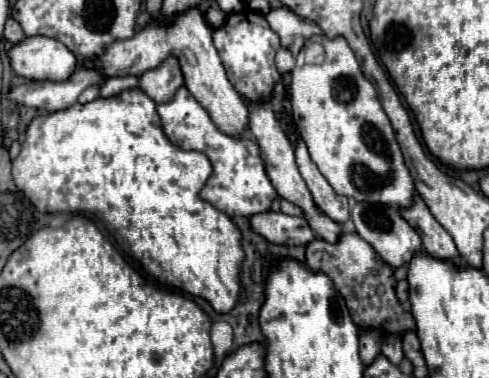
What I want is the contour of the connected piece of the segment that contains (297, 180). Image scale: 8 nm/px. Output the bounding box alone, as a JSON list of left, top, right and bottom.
[248,101,342,243]

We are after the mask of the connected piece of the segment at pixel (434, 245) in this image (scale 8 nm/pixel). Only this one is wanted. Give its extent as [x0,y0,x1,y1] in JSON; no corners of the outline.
[400,195,460,263]

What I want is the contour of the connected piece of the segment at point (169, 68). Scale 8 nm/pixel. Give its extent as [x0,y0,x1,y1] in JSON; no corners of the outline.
[140,59,184,105]

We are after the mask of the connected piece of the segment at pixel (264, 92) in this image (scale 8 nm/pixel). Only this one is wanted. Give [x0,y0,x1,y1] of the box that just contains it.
[214,9,282,101]

